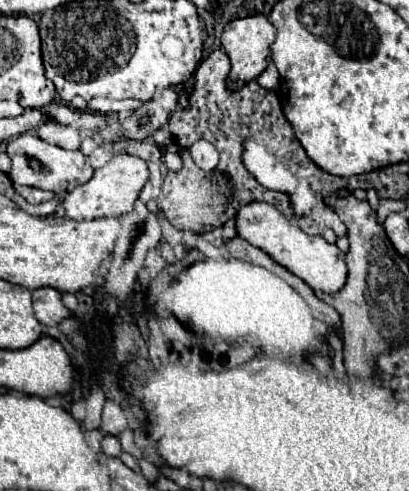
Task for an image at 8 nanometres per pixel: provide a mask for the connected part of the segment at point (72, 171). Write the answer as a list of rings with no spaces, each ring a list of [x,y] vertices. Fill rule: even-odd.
[[[24,132],[16,138],[12,138],[12,142],[6,142],[6,154],[12,160],[12,172],[8,178],[14,184],[46,190],[46,192],[52,192],[56,198],[62,198],[74,186],[84,184],[92,178],[92,168],[86,166],[86,162],[84,162],[86,158],[82,154],[46,144],[32,132]]]

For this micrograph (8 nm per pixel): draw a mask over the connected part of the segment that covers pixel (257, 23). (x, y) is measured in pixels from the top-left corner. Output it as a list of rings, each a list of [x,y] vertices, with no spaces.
[[[254,14],[248,18],[238,18],[226,24],[222,30],[222,50],[228,54],[228,64],[230,64],[230,74],[226,78],[228,90],[236,90],[248,82],[252,82],[256,76],[260,76],[268,64],[270,64],[270,46],[276,38],[276,28],[264,18],[262,14]]]

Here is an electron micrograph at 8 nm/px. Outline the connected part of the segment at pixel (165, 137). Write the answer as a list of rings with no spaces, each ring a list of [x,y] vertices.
[[[158,130],[158,132],[152,136],[152,140],[154,140],[154,144],[156,144],[162,152],[172,152],[172,154],[180,152],[178,144],[174,142],[174,138],[172,138],[168,132],[164,132],[164,130]]]

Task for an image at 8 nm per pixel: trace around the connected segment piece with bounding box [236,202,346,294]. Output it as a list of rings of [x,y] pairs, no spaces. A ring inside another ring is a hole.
[[[250,202],[238,212],[236,224],[240,238],[248,240],[254,248],[266,252],[274,262],[278,262],[280,266],[296,274],[300,280],[304,280],[312,290],[334,294],[344,286],[346,264],[336,244],[328,244],[320,236],[306,236],[300,228],[288,224],[286,218],[274,206],[264,202]]]

